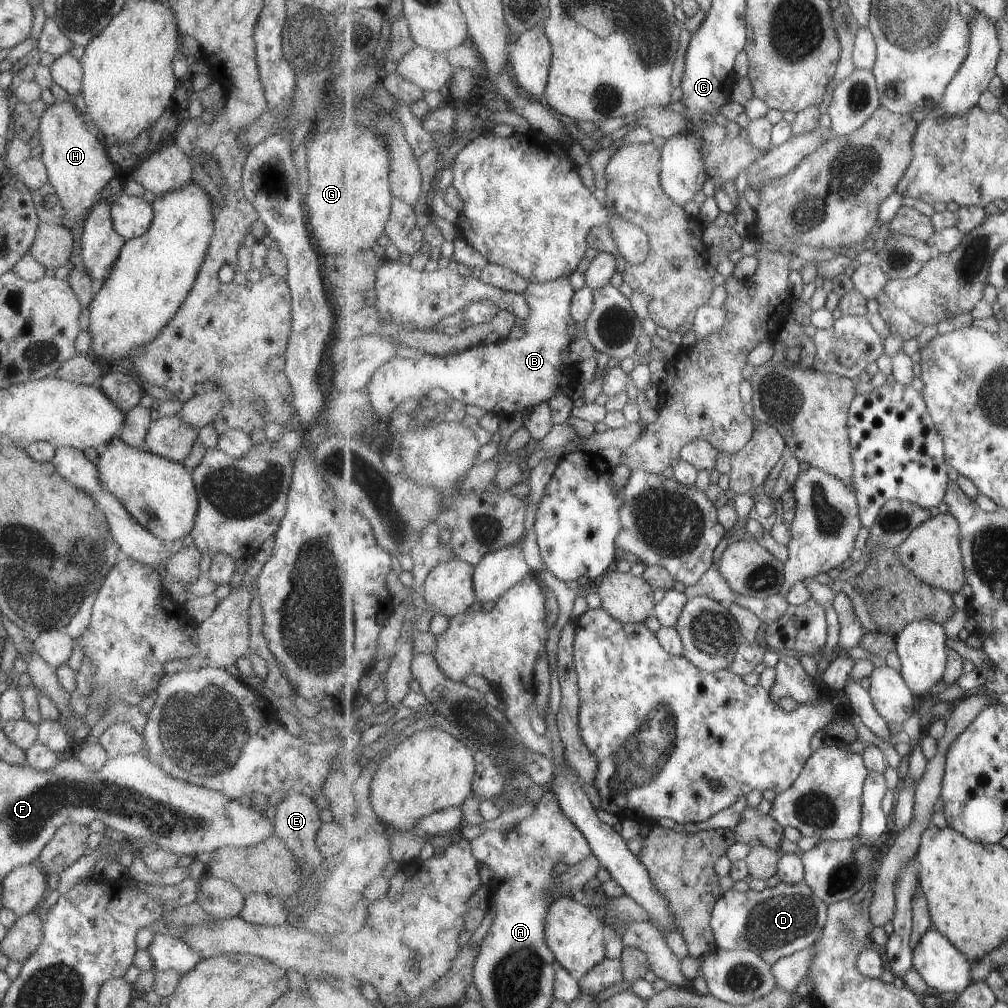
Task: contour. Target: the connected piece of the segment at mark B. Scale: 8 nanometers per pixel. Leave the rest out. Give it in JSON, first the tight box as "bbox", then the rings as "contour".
{"bbox":[367,278,579,423],"contour":[[[559,278],[553,282],[530,283],[529,288],[524,292],[529,302],[529,318],[524,325],[524,334],[515,340],[502,340],[491,344],[477,344],[473,348],[467,348],[459,354],[449,356],[435,356],[433,354],[423,355],[421,358],[393,357],[389,362],[381,365],[377,372],[371,377],[367,386],[371,394],[373,406],[381,422],[385,423],[390,414],[399,406],[409,400],[420,404],[427,393],[434,388],[444,390],[448,395],[461,401],[465,405],[484,408],[499,417],[519,414],[519,412],[530,412],[541,402],[551,402],[559,394],[566,395],[569,390],[575,390],[579,384],[579,368],[577,363],[565,364],[563,350],[571,344],[569,326],[573,326],[576,320],[571,316],[571,302],[575,288],[571,286],[571,279]]]}

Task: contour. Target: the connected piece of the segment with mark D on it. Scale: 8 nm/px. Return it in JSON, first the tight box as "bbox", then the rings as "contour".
{"bbox":[712,881,829,964],"contour":[[[780,881],[762,891],[729,889],[722,894],[712,914],[717,947],[747,949],[760,954],[769,964],[813,945],[827,924],[829,905],[805,881],[787,884]]]}

